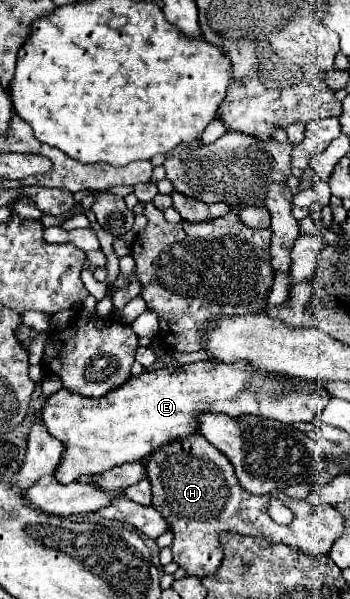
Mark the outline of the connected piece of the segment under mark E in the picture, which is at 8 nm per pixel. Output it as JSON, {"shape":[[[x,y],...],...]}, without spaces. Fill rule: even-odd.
{"shape":[[[193,362],[177,370],[163,368],[155,372],[141,372],[139,376],[131,376],[125,386],[119,386],[117,390],[111,390],[101,398],[87,398],[69,392],[67,388],[61,388],[57,394],[51,394],[41,408],[41,420],[45,422],[49,434],[61,440],[65,446],[65,452],[61,456],[61,462],[53,478],[59,484],[71,484],[83,476],[101,474],[125,462],[139,462],[147,458],[153,450],[161,448],[163,444],[197,432],[195,416],[201,412],[223,412],[233,418],[239,418],[243,414],[257,414],[285,424],[315,422],[317,410],[321,410],[321,406],[325,406],[329,398],[325,398],[325,394],[297,394],[297,390],[289,390],[289,382],[291,378],[285,376],[257,374],[257,370],[253,370],[253,366],[249,366],[247,362],[237,362],[237,364]]]}

